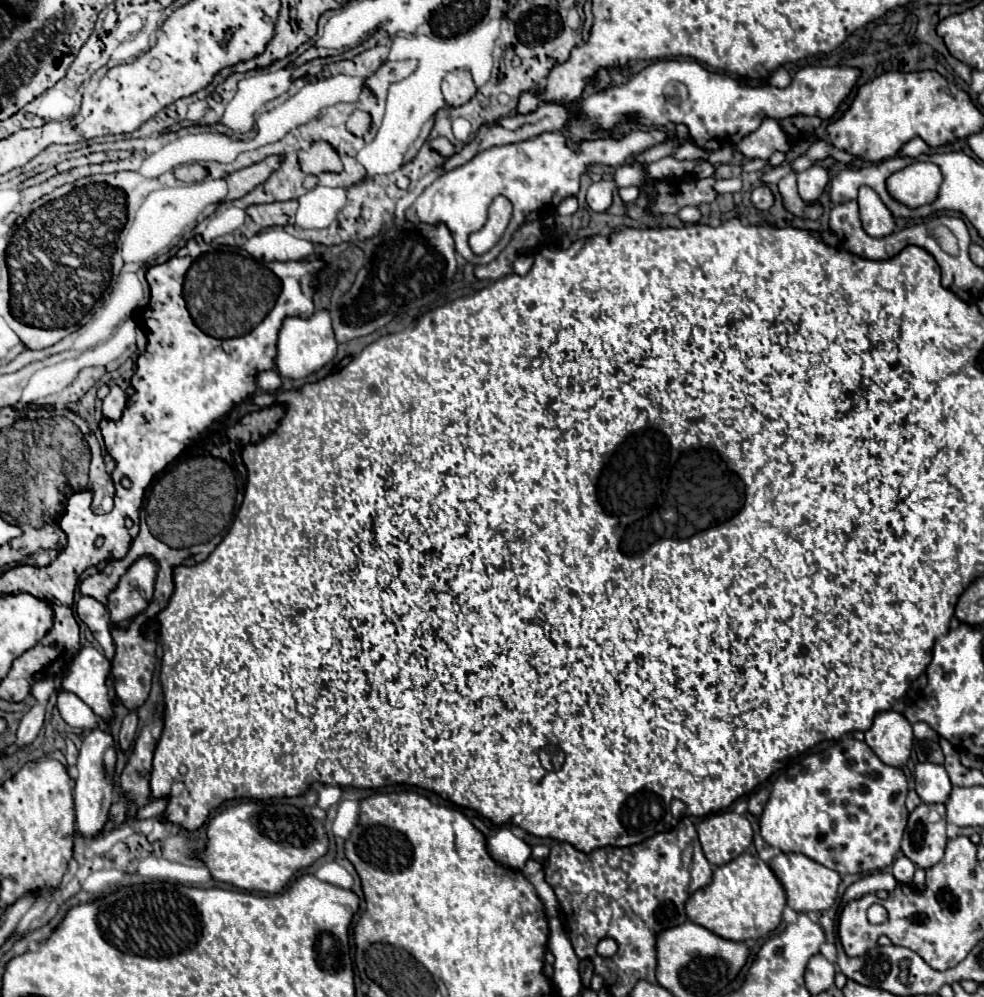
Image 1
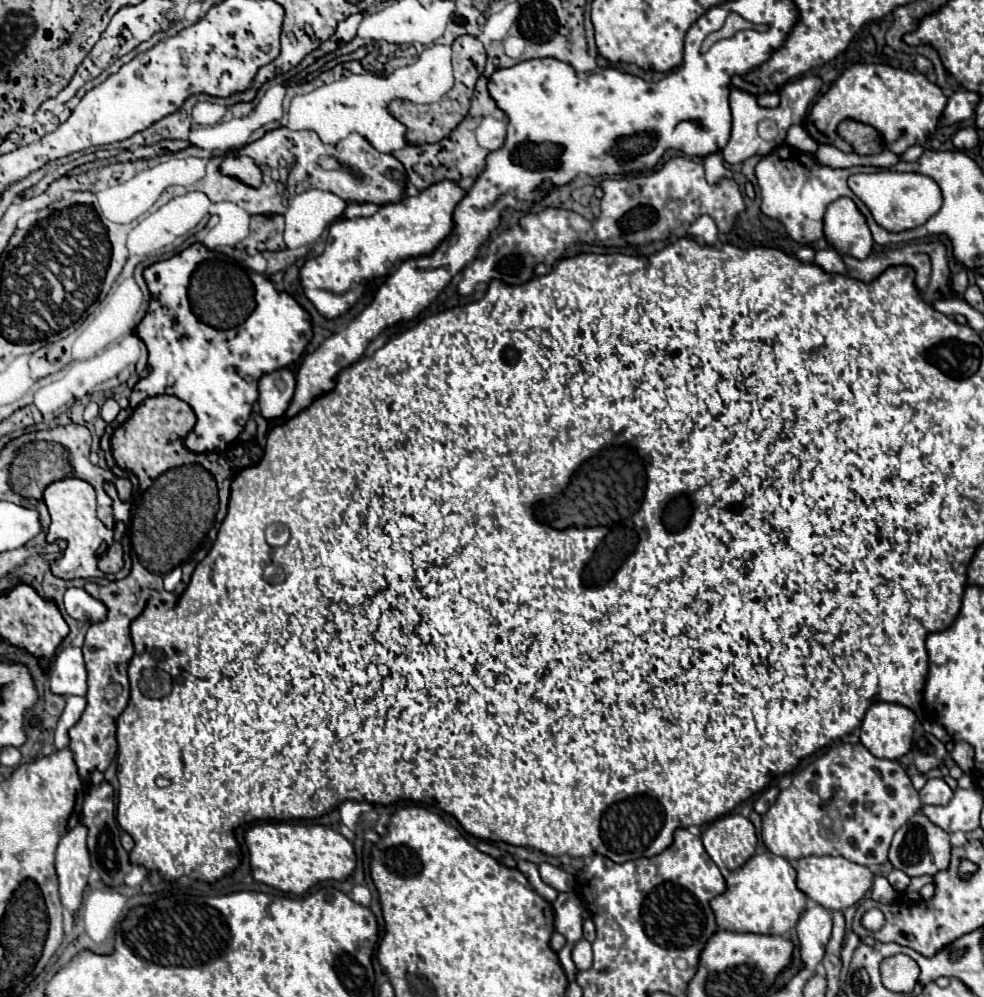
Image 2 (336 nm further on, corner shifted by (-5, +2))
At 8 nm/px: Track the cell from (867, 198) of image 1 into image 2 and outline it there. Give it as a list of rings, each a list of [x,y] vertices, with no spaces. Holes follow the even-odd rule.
[[[838,198],[828,206],[824,216],[824,234],[838,252],[852,254],[860,260],[866,258],[874,246],[866,216],[850,198]]]

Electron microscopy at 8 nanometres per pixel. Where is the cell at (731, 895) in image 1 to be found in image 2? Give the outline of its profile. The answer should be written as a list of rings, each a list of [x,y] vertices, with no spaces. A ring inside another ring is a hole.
[[[772,852],[754,854],[744,866],[730,872],[726,892],[710,900],[716,924],[720,930],[754,932],[754,934],[784,934],[796,926],[806,908],[806,896],[796,888],[796,870],[786,858]]]

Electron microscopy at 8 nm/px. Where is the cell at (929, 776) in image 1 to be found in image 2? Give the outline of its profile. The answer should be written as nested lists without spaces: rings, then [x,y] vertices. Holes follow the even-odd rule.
[[[928,778],[926,786],[920,790],[922,804],[948,804],[952,798],[952,788],[942,778]]]

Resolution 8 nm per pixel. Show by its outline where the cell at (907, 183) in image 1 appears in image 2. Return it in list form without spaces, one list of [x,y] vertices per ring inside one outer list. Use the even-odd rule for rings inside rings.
[[[872,172],[872,174],[852,174],[848,178],[848,186],[854,190],[854,194],[870,208],[874,220],[890,230],[890,232],[902,232],[908,228],[922,226],[930,216],[934,216],[942,206],[942,190],[924,174],[914,172]]]

